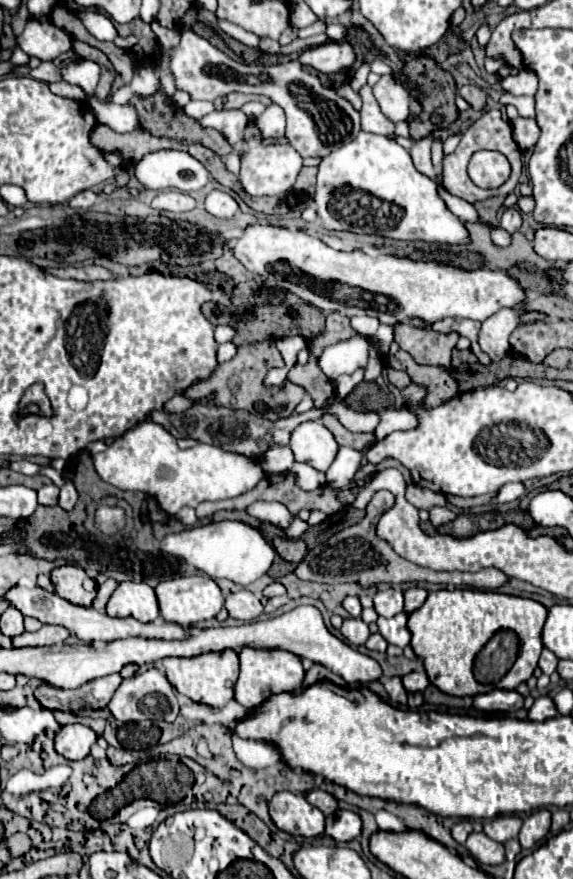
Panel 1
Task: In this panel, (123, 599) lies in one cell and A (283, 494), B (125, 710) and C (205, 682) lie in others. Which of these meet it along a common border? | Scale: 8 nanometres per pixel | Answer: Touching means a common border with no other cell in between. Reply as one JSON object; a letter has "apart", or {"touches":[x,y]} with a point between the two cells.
{"A":"apart","B":"apart","C":"apart"}

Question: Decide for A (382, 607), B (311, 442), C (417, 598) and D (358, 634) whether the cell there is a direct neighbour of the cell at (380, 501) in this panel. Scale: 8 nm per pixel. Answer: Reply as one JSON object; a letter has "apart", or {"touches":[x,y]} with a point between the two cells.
{"A":{"touches":[395,584]},"B":"apart","C":{"touches":[416,583]},"D":"apart"}

